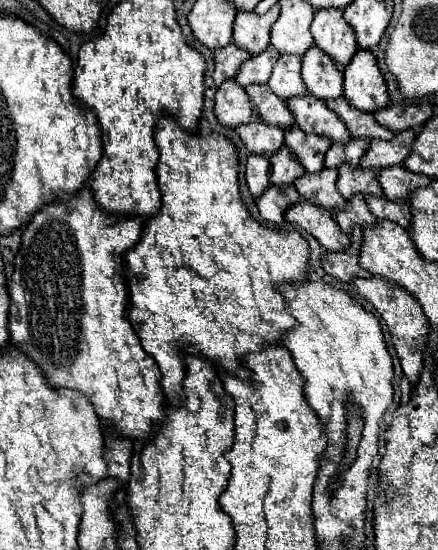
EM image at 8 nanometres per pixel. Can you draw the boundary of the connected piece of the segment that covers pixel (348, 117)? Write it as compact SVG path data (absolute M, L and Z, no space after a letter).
M344 96L340 100L328 100L326 104L330 110L334 110L344 120L352 138L366 136L366 138L390 140L394 136L392 130L376 124L372 112L356 112L356 108L348 108L348 100L344 100Z

